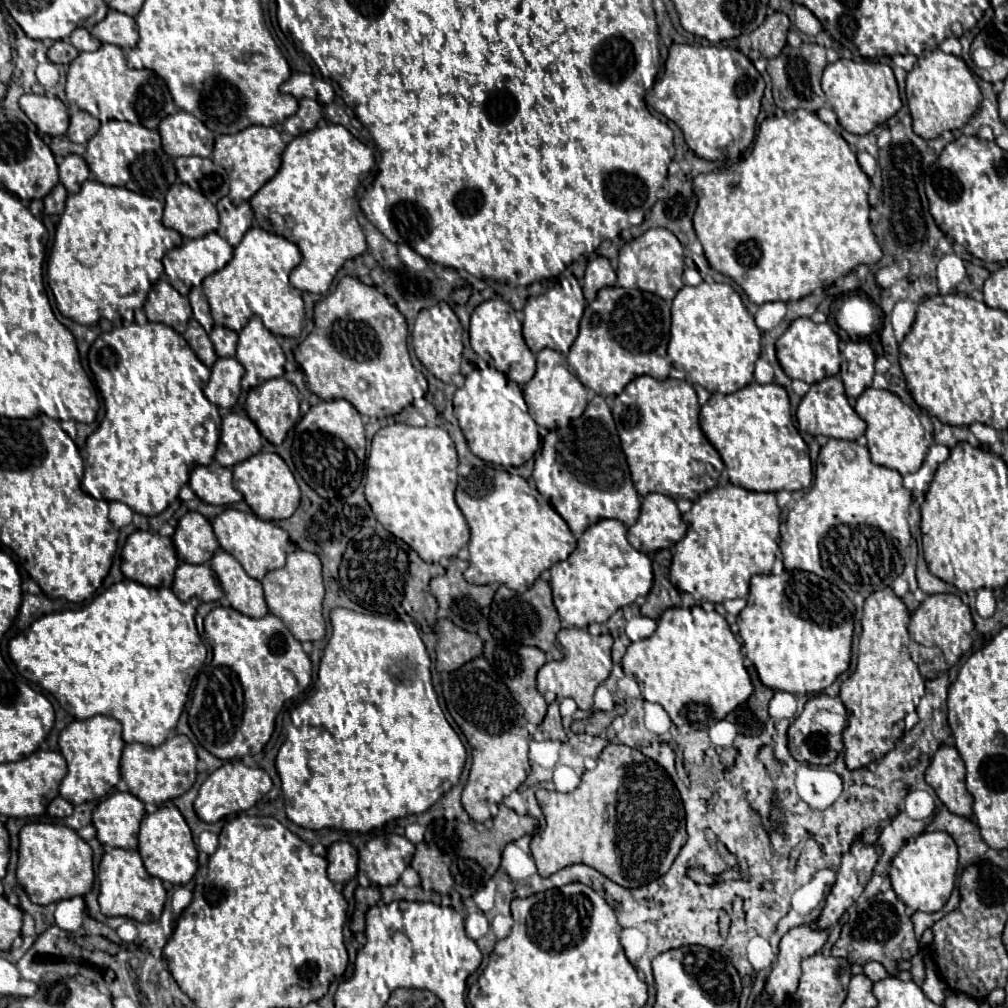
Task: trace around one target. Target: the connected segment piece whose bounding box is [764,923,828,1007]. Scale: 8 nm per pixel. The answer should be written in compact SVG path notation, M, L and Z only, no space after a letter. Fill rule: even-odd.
M814 925L792 927L780 941L778 961L772 965L772 971L766 979L764 991L772 995L774 1005L782 1005L798 987L800 963L804 957L810 957L822 949L828 939L826 929L816 929Z

